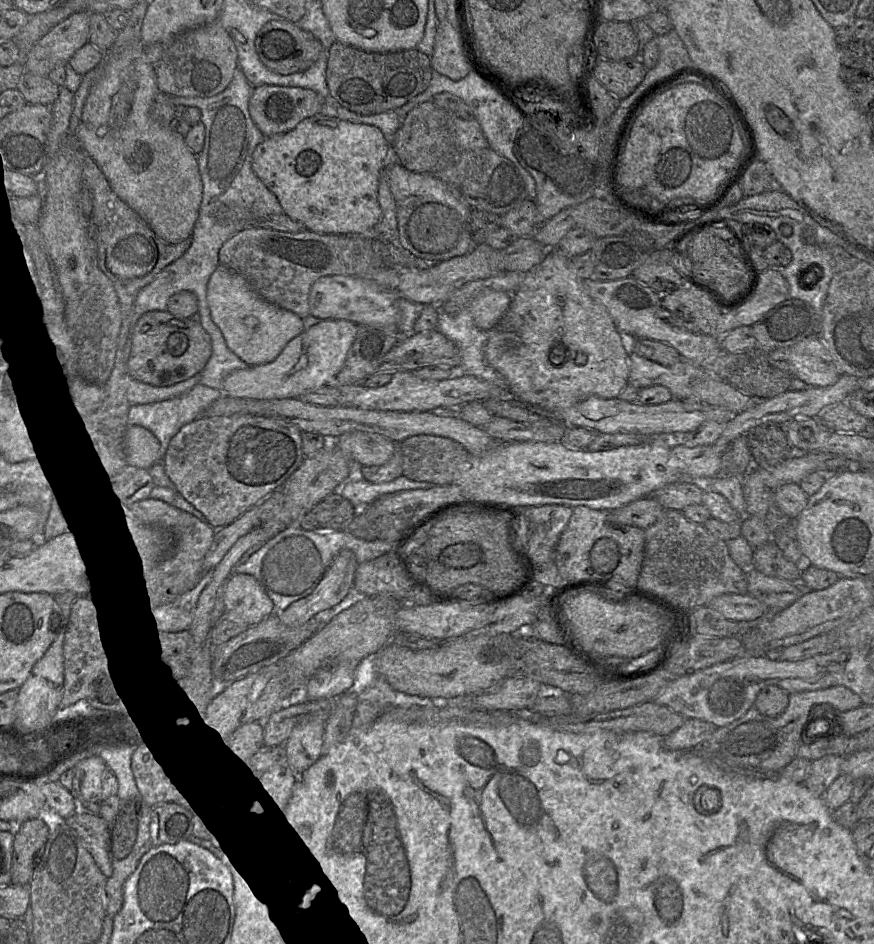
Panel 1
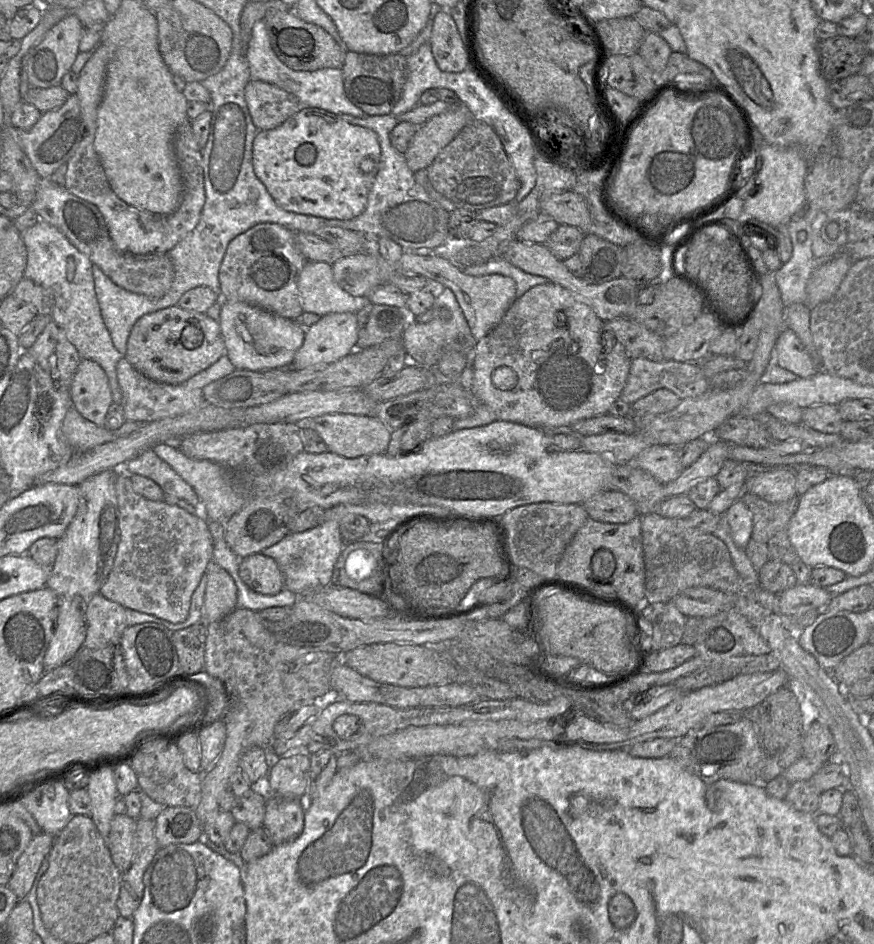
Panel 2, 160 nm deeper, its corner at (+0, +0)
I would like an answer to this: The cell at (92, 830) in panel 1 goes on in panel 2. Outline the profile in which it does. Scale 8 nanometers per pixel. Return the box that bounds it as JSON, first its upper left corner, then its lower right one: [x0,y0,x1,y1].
[109,814,137,873]

